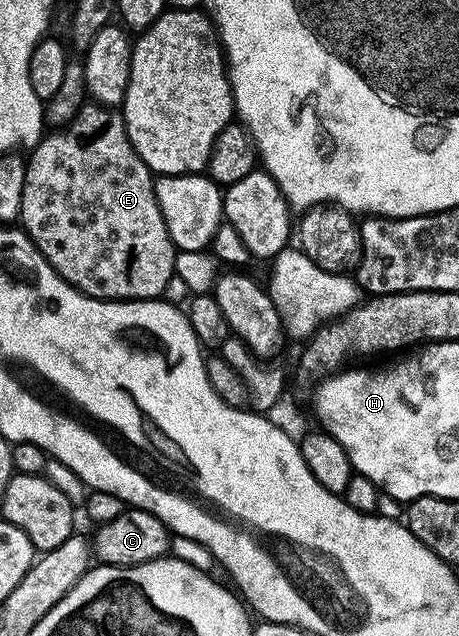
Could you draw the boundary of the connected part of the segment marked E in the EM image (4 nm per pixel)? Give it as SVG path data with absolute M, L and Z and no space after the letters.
M86 105L73 119L68 130L61 129L49 133L42 138L40 145L32 148L25 165L25 184L23 185L23 201L21 202L20 226L26 235L43 253L43 257L55 269L55 273L63 281L67 281L76 291L81 291L89 299L108 299L110 303L136 303L143 299L161 299L164 291L175 283L176 263L179 250L172 243L163 213L160 211L156 197L155 176L149 166L139 157L139 153L131 145L124 114L104 106Z

